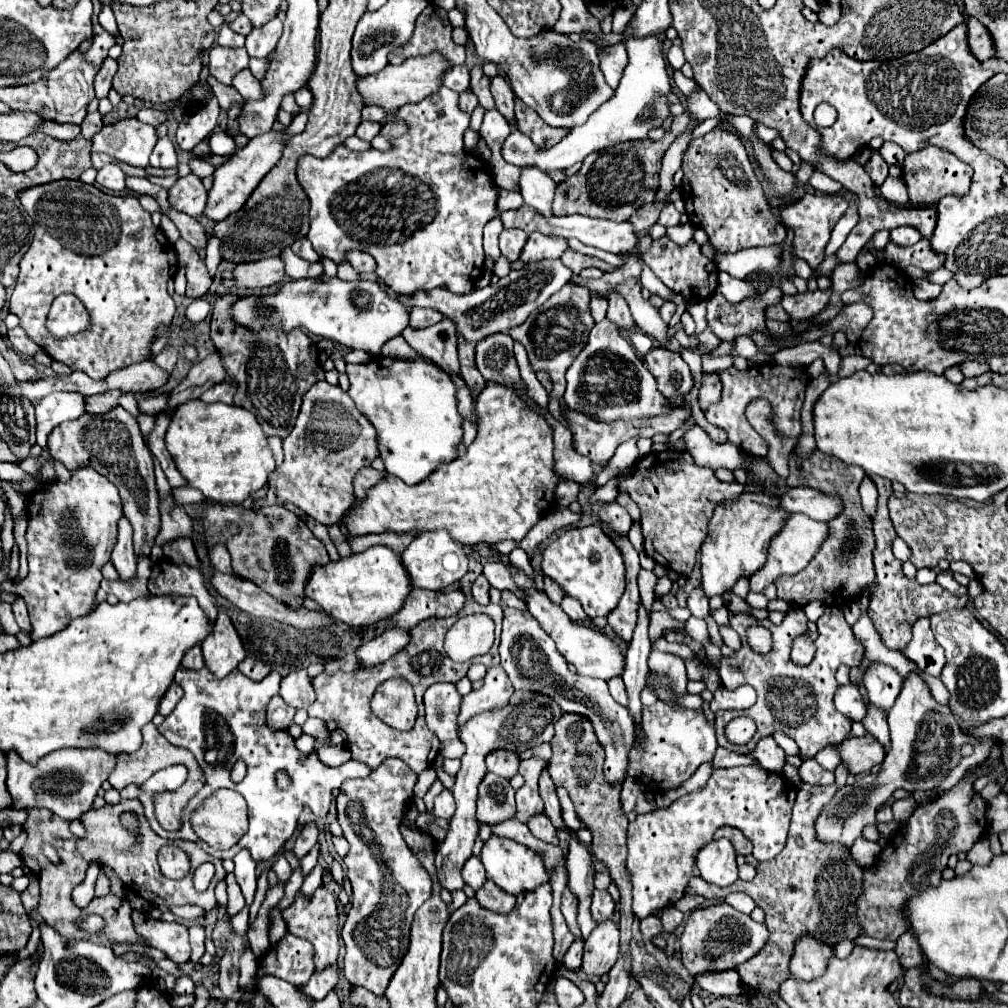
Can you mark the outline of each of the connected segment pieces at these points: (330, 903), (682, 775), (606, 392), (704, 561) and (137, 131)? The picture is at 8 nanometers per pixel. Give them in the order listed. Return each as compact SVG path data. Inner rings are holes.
M319 886L313 896L305 896L301 890L295 894L293 902L283 910L283 920L287 924L287 930L299 938L305 938L315 948L315 972L323 972L329 966L337 966L339 958L339 920L337 920L337 900L333 894Z
M673 704L647 706L641 712L639 732L643 740L629 750L627 776L637 778L653 794L677 790L703 762L711 762L715 756L717 740L713 724L707 722L699 710Z
M603 320L593 326L589 342L569 366L565 402L569 402L571 410L589 414L599 422L649 420L655 416L667 416L679 408L671 406L667 398L659 392L657 382L647 370L641 356L637 356L629 340L621 336L609 320Z
M765 492L743 494L741 498L719 506L709 522L709 534L701 546L701 588L705 590L705 596L721 596L729 592L739 578L749 578L761 570L765 560L757 560L755 556L767 552L769 540L777 534L777 530L781 530L783 524L785 514L777 510L777 500ZM711 560L717 560L723 570L713 570Z
M127 116L127 118L121 118L119 122L115 122L115 124L103 126L103 130L93 136L93 152L105 152L113 160L145 168L149 164L149 156L155 148L155 142L157 142L157 130L153 126L143 124L137 118Z

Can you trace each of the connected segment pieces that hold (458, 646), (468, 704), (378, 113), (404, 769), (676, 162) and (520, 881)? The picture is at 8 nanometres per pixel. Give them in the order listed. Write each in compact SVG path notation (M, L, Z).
M471 614L459 618L445 636L445 650L455 662L467 662L487 654L495 640L495 624L487 614Z
M501 666L489 668L487 676L483 680L483 688L479 690L471 690L461 704L461 714L457 718L457 726L461 728L469 718L493 710L493 708L503 708L509 706L511 694L513 694L513 686L505 674L505 670Z
M365 106L363 112L361 112L361 118L363 120L381 122L385 117L385 111L381 110L379 106Z
M385 758L385 762L381 762L381 766L375 768L367 778L349 778L349 782L343 782L337 796L339 824L345 832L347 842L351 844L349 854L343 858L343 864L353 886L351 910L347 912L347 922L341 930L341 938L345 942L345 976L351 986L365 986L375 994L383 994L387 990L387 984L401 964L401 958L407 954L413 916L417 908L431 896L431 878L411 854L399 830L413 800L415 780L417 774L413 774L413 770L409 770L409 766L401 758Z
M685 130L681 136L675 138L675 142L665 152L663 166L661 166L661 174L659 174L661 176L661 186L659 186L659 192L657 192L657 198L655 200L667 198L669 190L673 190L673 174L679 170L681 158L683 158L683 152L685 152L685 146L689 146L689 142L691 142L691 136Z
M491 836L485 846L481 848L481 862L487 870L487 876L497 884L501 886L503 890L507 890L509 894L519 894L519 892L527 892L527 890L533 890L537 888L539 884L547 882L549 876L547 876L547 870L541 862L541 858L529 850L527 846L511 840L511 838L503 838L503 836Z

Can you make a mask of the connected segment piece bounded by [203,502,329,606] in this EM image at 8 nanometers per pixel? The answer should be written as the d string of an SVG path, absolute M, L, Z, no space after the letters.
M209 504L203 512L207 544L223 544L231 554L231 566L237 576L255 582L265 592L289 602L289 606L301 606L303 586L309 578L313 564L325 564L325 546L305 522L283 506L265 506L263 510L251 510L229 504Z

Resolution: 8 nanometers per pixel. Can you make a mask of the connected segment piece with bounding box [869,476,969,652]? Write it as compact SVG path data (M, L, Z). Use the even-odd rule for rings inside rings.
M871 476L871 480L875 482L875 486L879 490L879 504L877 504L877 514L873 516L873 530L875 530L875 538L877 538L877 546L873 552L875 572L877 572L877 578L875 578L877 592L871 596L869 614L871 614L871 622L873 622L875 630L879 632L883 644L891 650L903 652L911 640L911 626L915 620L919 620L921 616L929 616L929 614L937 614L937 612L945 612L945 610L953 610L953 608L963 608L969 598L967 596L955 598L953 594L949 594L947 590L943 590L937 584L921 586L915 580L905 578L905 574L901 570L901 562L891 552L891 542L897 536L895 528L891 524L891 518L889 518L889 510L887 510L887 500L893 494L891 480L885 480L879 476Z

